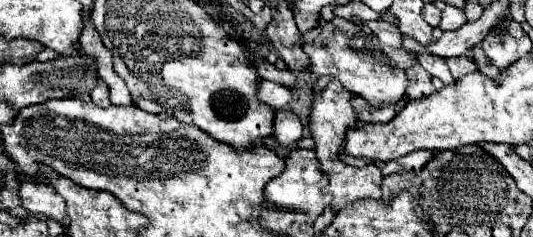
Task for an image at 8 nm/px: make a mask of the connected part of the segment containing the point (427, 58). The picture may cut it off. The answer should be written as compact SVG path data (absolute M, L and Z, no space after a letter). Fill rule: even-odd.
M403 35L403 45L401 45L401 49L407 51L407 53L411 53L411 55L415 55L417 61L421 63L421 67L425 67L425 71L427 71L429 75L439 77L445 85L453 85L453 83L455 83L455 79L453 79L451 73L449 73L449 67L447 67L447 63L445 63L445 59L435 57L425 45L417 43L413 37Z

